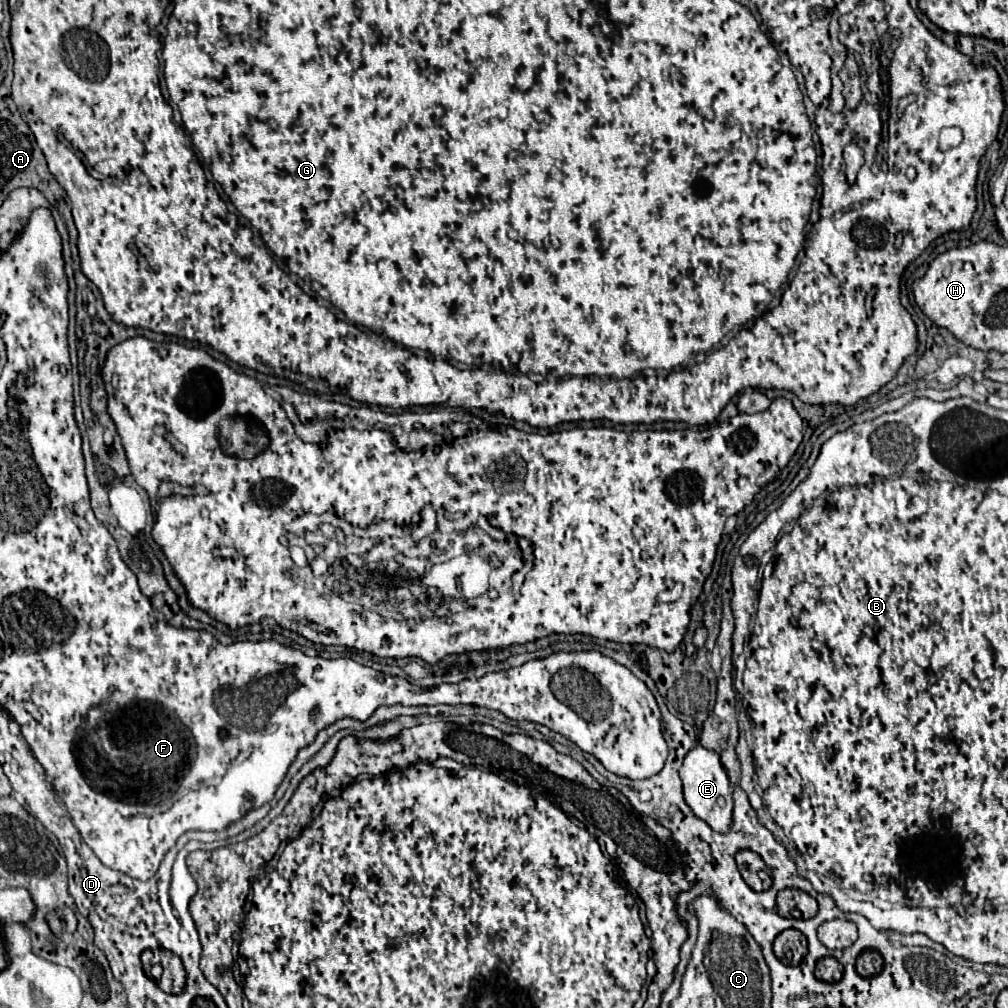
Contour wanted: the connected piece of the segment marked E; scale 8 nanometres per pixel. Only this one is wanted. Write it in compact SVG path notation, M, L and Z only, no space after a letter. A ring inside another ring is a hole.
M697 744L693 750L687 752L683 766L679 768L679 776L683 780L685 802L695 812L695 816L705 820L715 832L727 832L731 828L731 812L733 812L731 794L733 794L733 788L729 784L725 768L719 760L719 754Z

